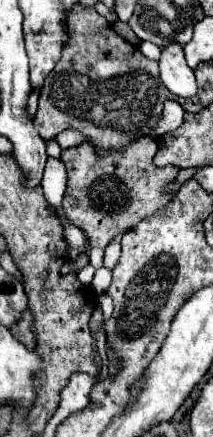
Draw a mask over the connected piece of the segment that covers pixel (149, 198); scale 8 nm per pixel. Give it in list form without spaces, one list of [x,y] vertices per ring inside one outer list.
[[[143,136],[137,142],[129,142],[121,146],[119,150],[107,150],[107,154],[103,156],[95,150],[91,142],[61,150],[61,162],[67,168],[67,192],[63,196],[61,206],[67,220],[87,232],[87,236],[91,238],[91,248],[105,248],[117,232],[127,232],[131,226],[139,224],[139,220],[143,220],[155,210],[163,210],[165,204],[171,202],[171,196],[165,194],[163,190],[169,182],[175,180],[179,168],[175,166],[157,168],[153,164],[153,142],[155,140],[151,140],[149,136]]]

